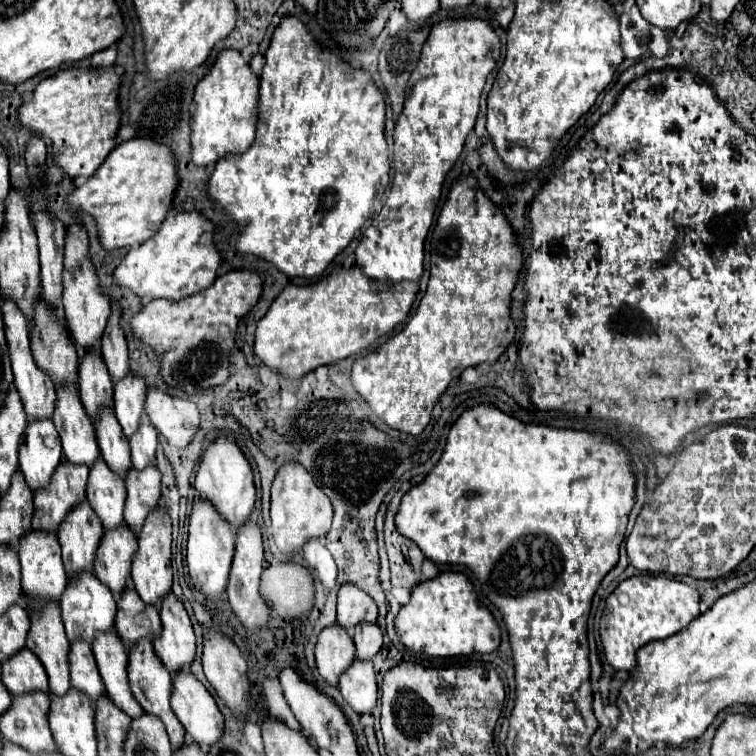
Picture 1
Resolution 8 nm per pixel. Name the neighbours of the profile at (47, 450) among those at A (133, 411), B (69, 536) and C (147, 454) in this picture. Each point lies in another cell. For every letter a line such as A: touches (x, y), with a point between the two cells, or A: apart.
A: apart
B: apart
C: apart

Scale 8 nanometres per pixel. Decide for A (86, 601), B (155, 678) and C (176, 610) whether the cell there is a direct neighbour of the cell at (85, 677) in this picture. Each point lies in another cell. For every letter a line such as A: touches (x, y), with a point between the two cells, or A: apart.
A: touches (82, 639)
B: apart
C: apart

